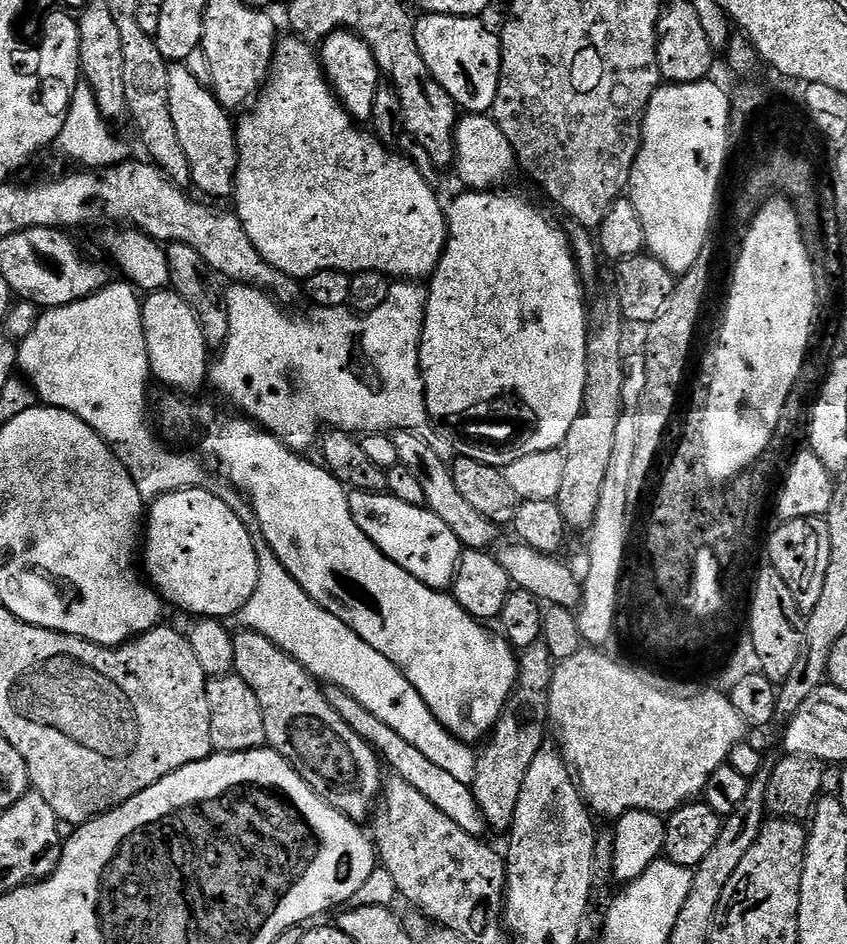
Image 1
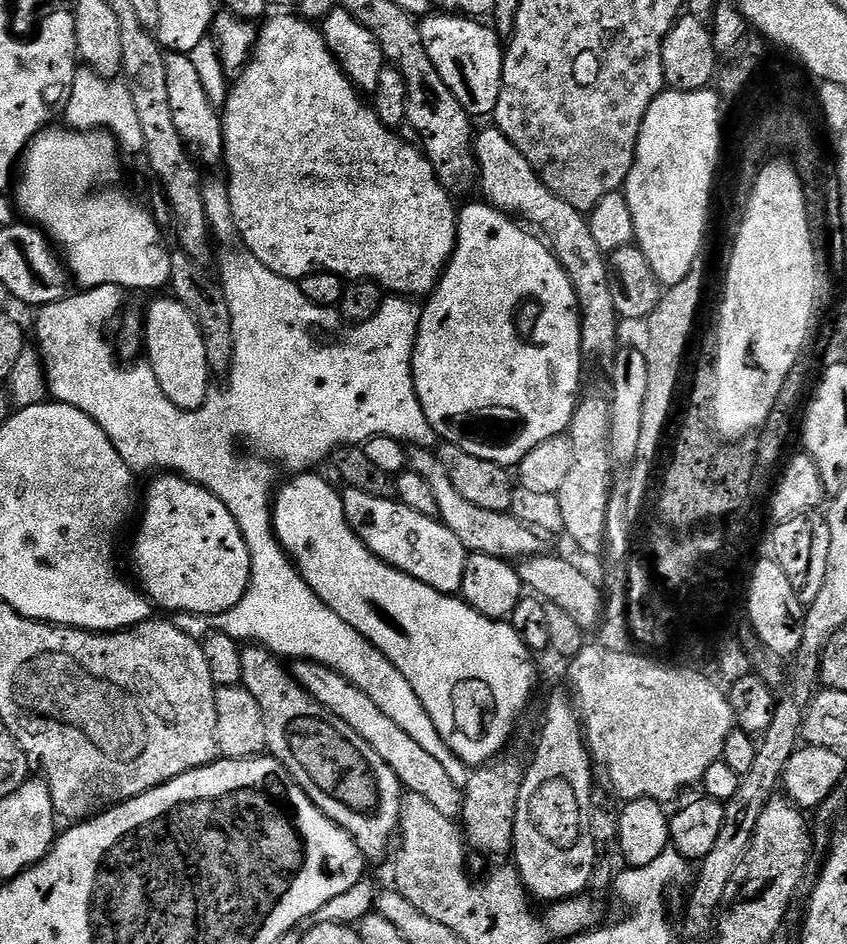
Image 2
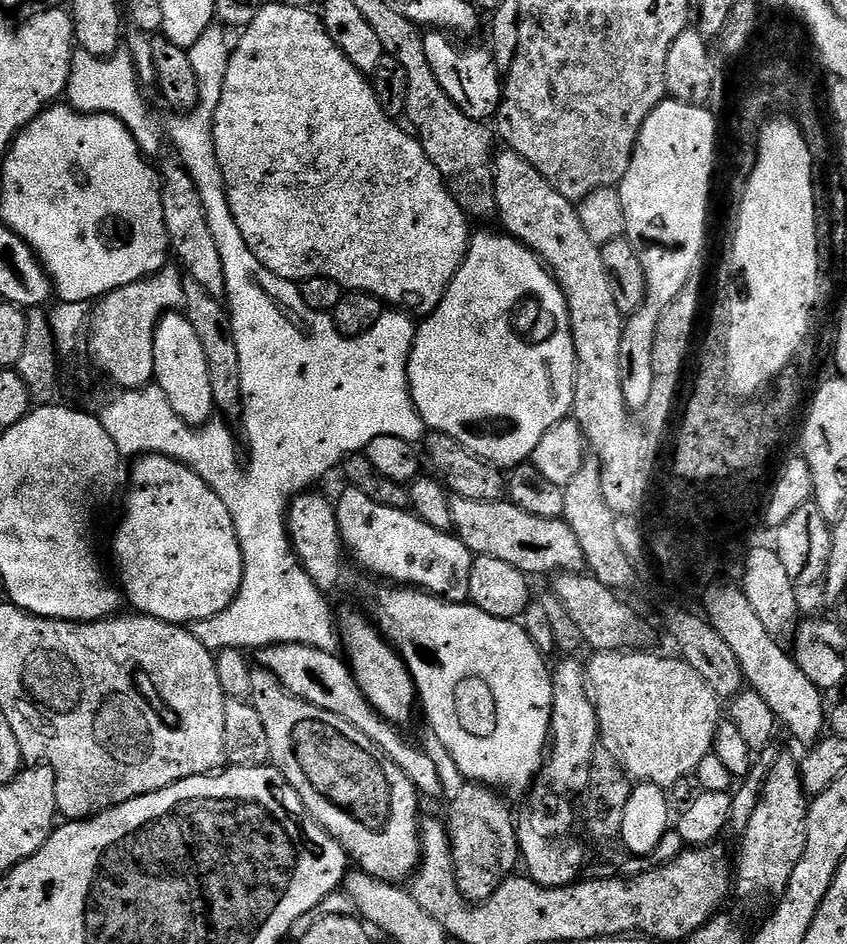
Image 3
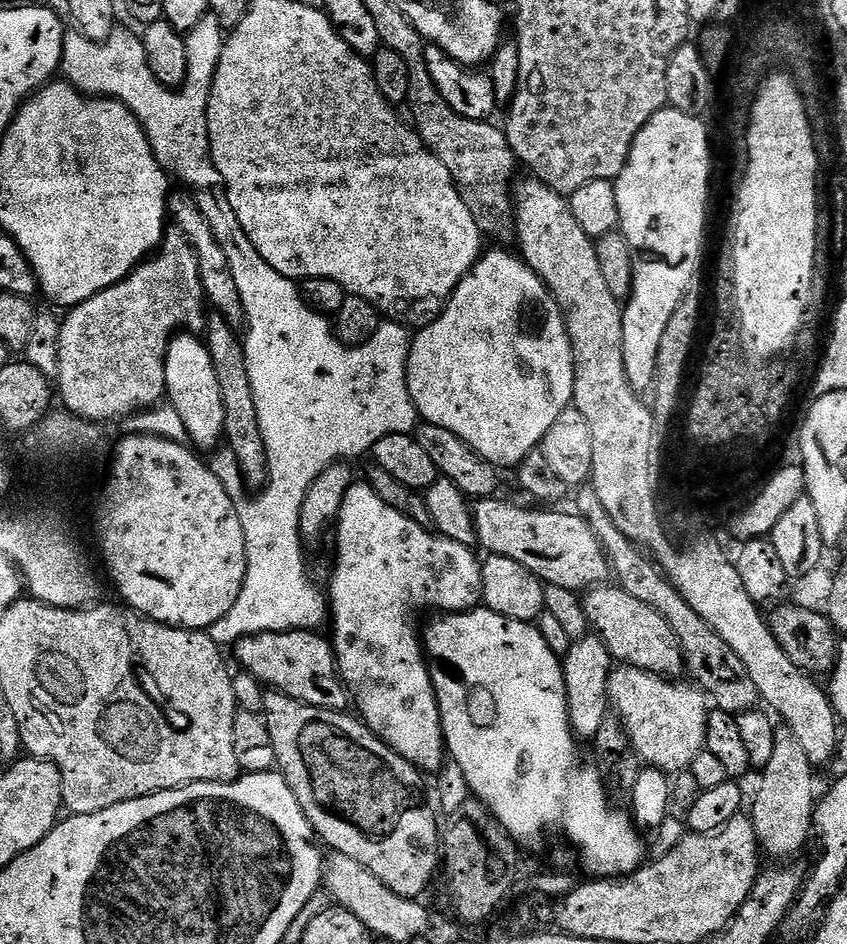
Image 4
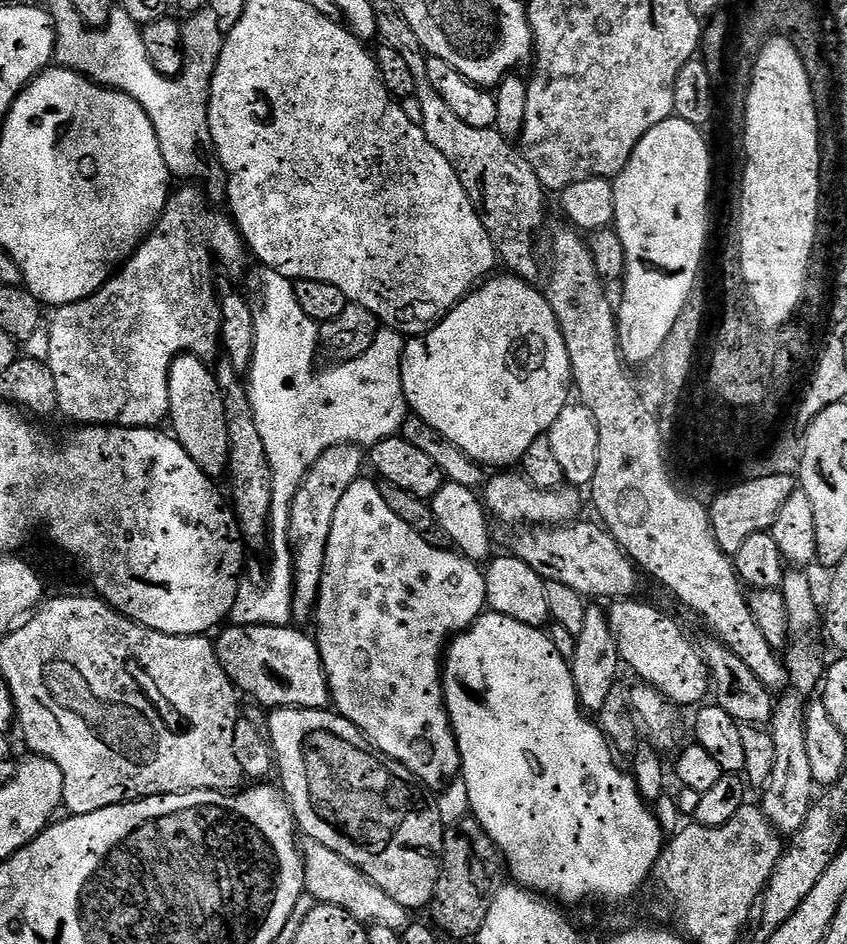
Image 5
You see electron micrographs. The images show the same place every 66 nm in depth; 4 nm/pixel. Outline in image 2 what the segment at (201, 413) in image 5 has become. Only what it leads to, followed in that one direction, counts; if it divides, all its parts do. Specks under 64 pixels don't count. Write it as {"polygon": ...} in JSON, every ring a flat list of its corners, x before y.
{"polygon":[[174,298,156,300,148,308,148,317,142,320,142,348,146,353,146,362,154,370,154,378,158,378,158,386,162,386,162,394,166,394,169,405,181,413,195,412,208,400,210,391,210,373,206,362,206,342,202,342,202,334,186,306,182,306]]}

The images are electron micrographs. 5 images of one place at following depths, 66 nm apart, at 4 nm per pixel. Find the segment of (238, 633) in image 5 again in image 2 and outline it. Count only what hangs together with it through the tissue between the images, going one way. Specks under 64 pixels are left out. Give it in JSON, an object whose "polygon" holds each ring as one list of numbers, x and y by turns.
{"polygon":[[313,660,295,661,291,665,290,671,292,677,322,707,330,710,330,714,334,714,334,718,342,718,342,722,346,722,346,726,350,726,354,730,354,734,358,734,358,738,362,738,362,742,369,744,382,757,382,762,386,762,386,766,390,766,390,770,394,770,400,787,405,793,418,794,418,798,430,802,430,806,434,806,434,810,438,810,438,814,451,820,456,820,463,813,464,794,461,785,455,784,446,775,446,769,419,742,414,742,414,738,410,738,410,734,406,734,406,730,402,730,402,726,397,726,378,707,374,698,370,698,370,694,358,690,358,686,354,686,354,682,350,682,342,674,330,670,330,666,322,666]]}

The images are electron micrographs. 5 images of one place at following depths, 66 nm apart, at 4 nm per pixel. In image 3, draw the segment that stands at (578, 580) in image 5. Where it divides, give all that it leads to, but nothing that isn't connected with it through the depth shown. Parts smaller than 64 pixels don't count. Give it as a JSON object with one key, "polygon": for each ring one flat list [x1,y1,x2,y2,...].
{"polygon":[[455,495,450,502,450,514,454,535,472,551,473,557,498,558,533,577,543,572,580,572,585,567,582,546,578,544,574,530,570,530,562,518,551,520,526,514,526,510,518,510,518,506,504,498,496,501,470,501]]}

